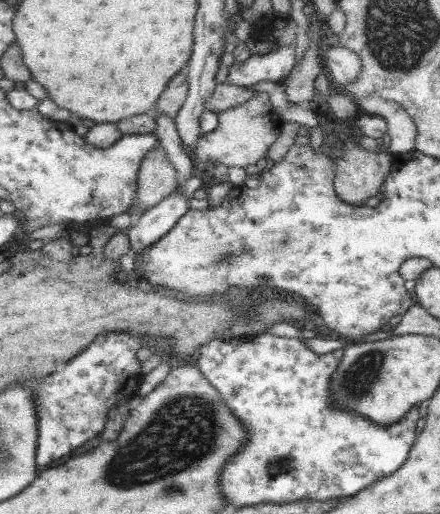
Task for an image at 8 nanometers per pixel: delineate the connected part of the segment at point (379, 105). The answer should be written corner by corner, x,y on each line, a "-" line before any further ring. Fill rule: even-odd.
369,96
367,100
358,100
355,103
361,113
377,115
386,120
388,126
386,133
391,138
389,153
398,156
399,153
416,150
417,127
410,116
399,108
399,104
387,102
381,96

